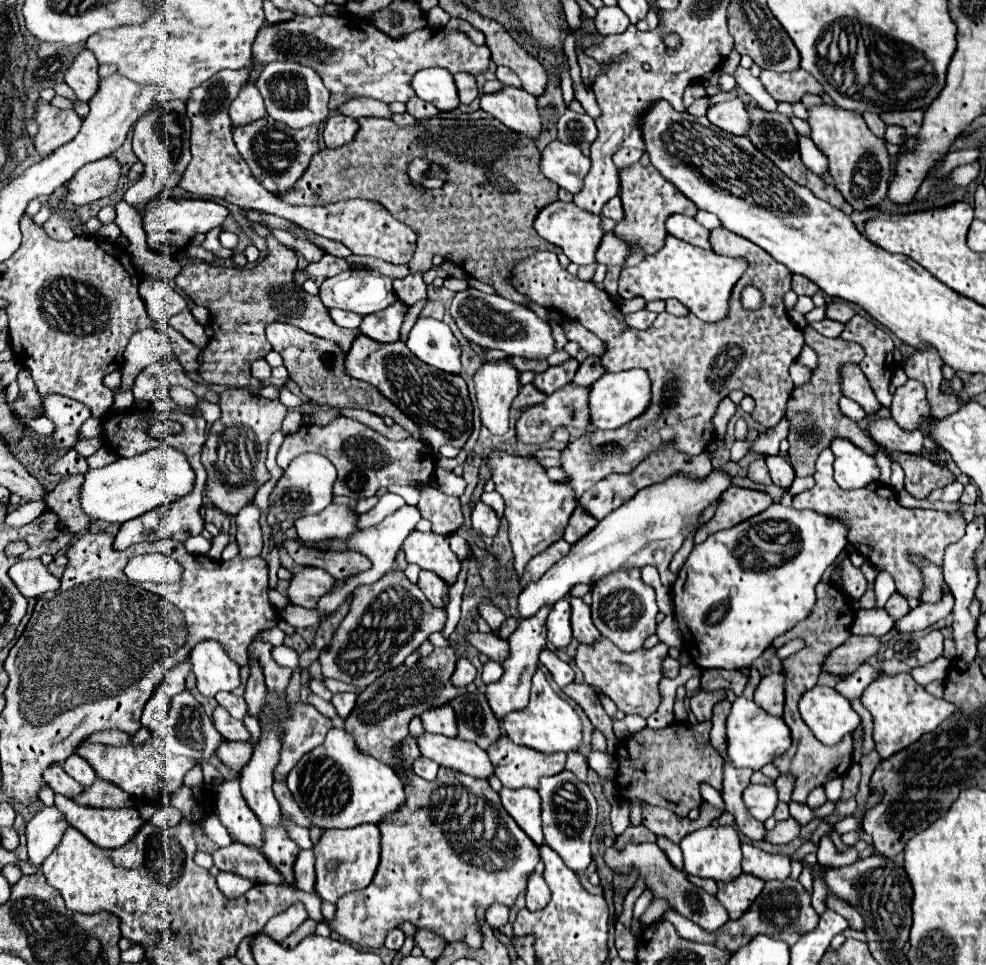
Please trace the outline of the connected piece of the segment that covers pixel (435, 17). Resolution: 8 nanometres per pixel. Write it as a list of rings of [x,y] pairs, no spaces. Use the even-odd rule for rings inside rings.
[[[436,6],[428,12],[428,26],[430,28],[442,28],[448,20],[450,20],[450,16],[440,6]]]

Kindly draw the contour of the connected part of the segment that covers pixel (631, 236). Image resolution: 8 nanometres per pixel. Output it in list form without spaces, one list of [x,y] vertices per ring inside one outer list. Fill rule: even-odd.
[[[634,164],[620,172],[620,198],[622,198],[622,206],[624,206],[624,218],[616,224],[614,234],[622,242],[628,244],[632,254],[636,250],[650,254],[662,246],[662,238],[668,234],[664,228],[666,216],[676,214],[676,212],[694,216],[698,210],[692,204],[692,200],[688,200],[682,192],[678,192],[678,188],[674,188],[674,184],[670,184],[666,178],[662,178],[662,174],[652,164],[646,168],[640,164]]]

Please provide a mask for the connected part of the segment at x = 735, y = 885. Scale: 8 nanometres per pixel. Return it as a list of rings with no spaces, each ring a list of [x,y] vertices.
[[[740,874],[736,880],[718,882],[718,900],[728,910],[730,918],[742,916],[746,908],[754,902],[754,898],[762,892],[764,880],[754,878],[752,874]]]

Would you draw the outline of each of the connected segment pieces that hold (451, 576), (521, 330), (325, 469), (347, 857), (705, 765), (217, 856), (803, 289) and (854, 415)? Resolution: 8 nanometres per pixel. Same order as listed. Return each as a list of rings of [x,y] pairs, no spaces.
[[[414,530],[404,542],[406,560],[418,564],[422,570],[436,572],[444,582],[454,584],[460,572],[460,560],[448,544],[448,536]]]
[[[466,288],[454,294],[450,314],[460,328],[462,336],[482,348],[498,348],[508,356],[544,360],[554,352],[554,338],[550,326],[542,322],[530,308],[506,300],[498,294],[484,294],[476,288]]]
[[[316,452],[300,454],[290,462],[290,466],[282,472],[282,478],[276,482],[270,494],[268,512],[276,516],[276,524],[282,524],[284,520],[296,522],[302,516],[318,514],[332,502],[334,480],[336,480],[336,468],[326,456],[320,456]]]
[[[360,824],[346,830],[324,830],[312,850],[316,856],[316,894],[324,902],[336,904],[336,900],[344,894],[362,890],[372,882],[380,860],[380,832],[374,824]]]
[[[674,722],[662,730],[644,728],[622,740],[616,752],[620,760],[620,770],[616,776],[616,794],[620,800],[632,804],[630,824],[642,824],[642,800],[652,806],[668,808],[678,816],[688,816],[692,808],[700,808],[702,804],[702,796],[698,790],[700,782],[706,782],[716,790],[722,788],[724,760],[710,742],[710,728],[712,722]]]
[[[234,842],[228,848],[218,848],[214,854],[214,866],[222,872],[240,874],[252,882],[270,882],[284,886],[284,876],[266,860],[258,848],[242,846]]]
[[[794,274],[794,276],[792,276],[792,290],[794,290],[796,294],[814,296],[820,288],[818,288],[812,280],[808,280],[806,276],[798,276],[798,274]]]
[[[842,396],[842,398],[840,398],[840,406],[842,406],[844,414],[846,414],[846,416],[850,416],[852,420],[862,420],[862,418],[866,416],[864,408],[862,408],[858,402],[854,402],[854,400],[846,398],[846,396]]]

